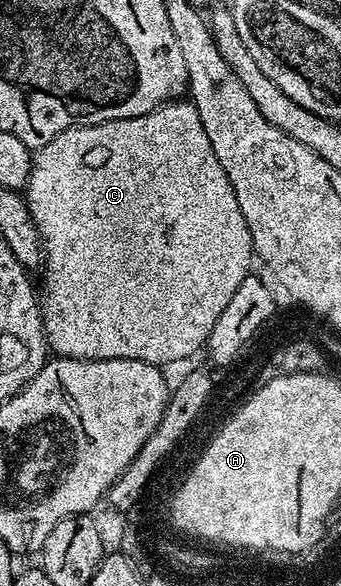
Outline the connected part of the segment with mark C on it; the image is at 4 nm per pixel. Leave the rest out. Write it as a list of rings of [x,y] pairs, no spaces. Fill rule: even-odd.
[[[185,99],[162,104],[148,114],[140,114],[140,118],[105,120],[103,124],[80,124],[64,130],[52,138],[48,146],[33,153],[24,197],[44,253],[46,277],[42,280],[42,288],[40,284],[42,329],[46,332],[49,351],[55,357],[67,356],[73,360],[139,360],[159,366],[186,360],[203,351],[212,334],[212,326],[216,326],[216,318],[220,318],[224,306],[228,306],[232,294],[236,294],[236,286],[240,286],[240,282],[251,275],[250,260],[255,259],[255,254],[248,222],[244,214],[240,214],[232,182],[228,182],[228,174],[224,174],[224,166],[220,166],[220,158],[216,158],[216,150],[212,150],[212,142],[208,142],[204,122],[200,122],[196,106]]]

